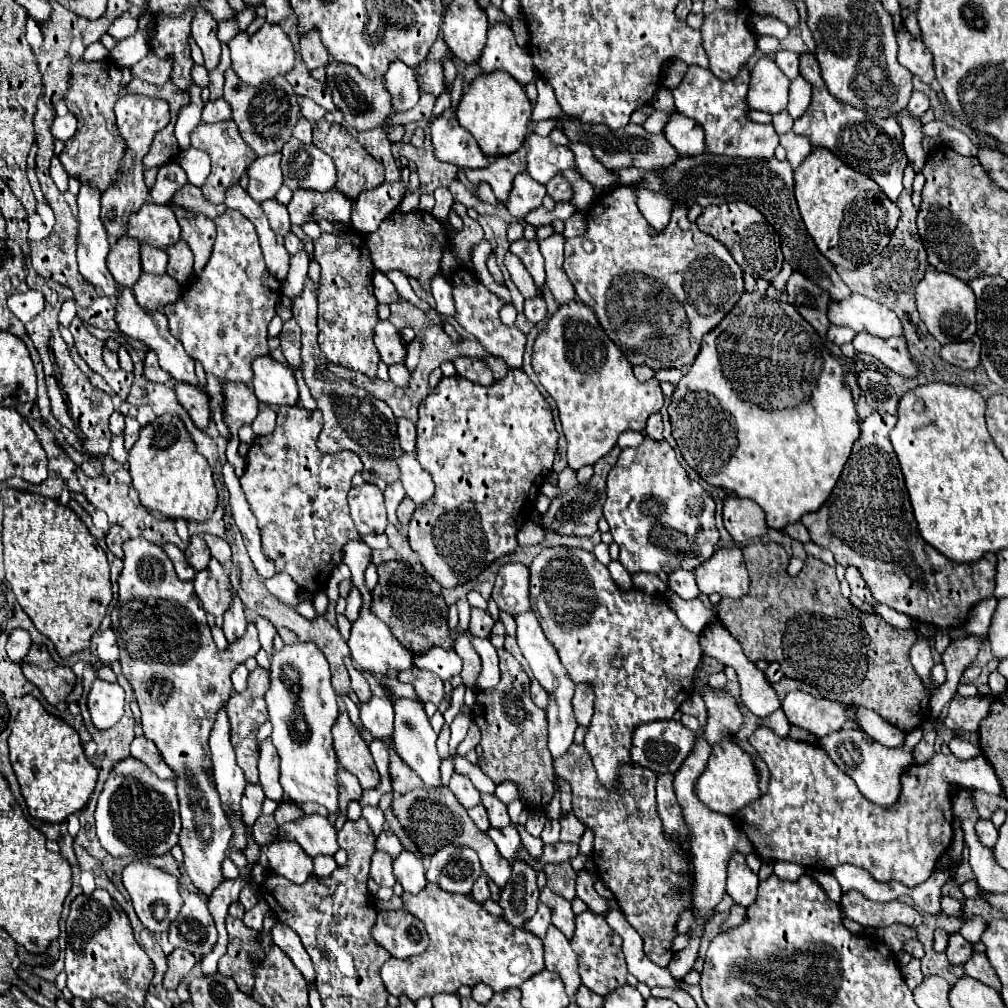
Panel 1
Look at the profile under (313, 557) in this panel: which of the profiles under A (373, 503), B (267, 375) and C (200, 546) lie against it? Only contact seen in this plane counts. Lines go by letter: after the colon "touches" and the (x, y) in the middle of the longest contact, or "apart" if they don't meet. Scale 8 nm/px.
A: touches (350, 515)
B: touches (287, 405)
C: apart

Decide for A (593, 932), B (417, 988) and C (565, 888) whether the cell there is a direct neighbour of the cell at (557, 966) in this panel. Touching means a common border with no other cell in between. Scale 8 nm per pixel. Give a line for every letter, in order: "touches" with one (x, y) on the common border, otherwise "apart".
A: touches (577, 961)
B: touches (542, 954)
C: apart

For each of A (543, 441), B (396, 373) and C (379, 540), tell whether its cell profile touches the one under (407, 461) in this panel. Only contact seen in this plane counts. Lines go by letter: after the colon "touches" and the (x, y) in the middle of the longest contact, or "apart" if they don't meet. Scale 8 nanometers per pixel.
A: touches (431, 479)
B: apart
C: apart

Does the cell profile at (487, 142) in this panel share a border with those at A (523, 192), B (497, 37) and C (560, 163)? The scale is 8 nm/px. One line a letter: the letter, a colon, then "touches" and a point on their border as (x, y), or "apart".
A: apart
B: touches (507, 73)
C: touches (526, 137)

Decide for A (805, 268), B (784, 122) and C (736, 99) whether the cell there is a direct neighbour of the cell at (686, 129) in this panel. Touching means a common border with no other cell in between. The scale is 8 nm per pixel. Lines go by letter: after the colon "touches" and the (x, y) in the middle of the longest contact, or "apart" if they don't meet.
A: touches (693, 156)
B: apart
C: touches (697, 123)

